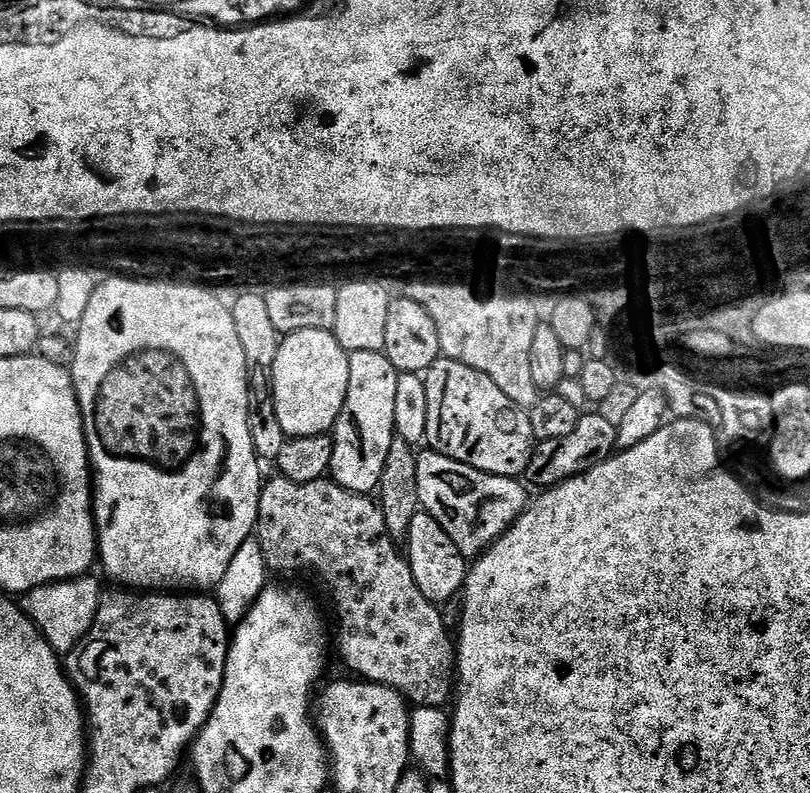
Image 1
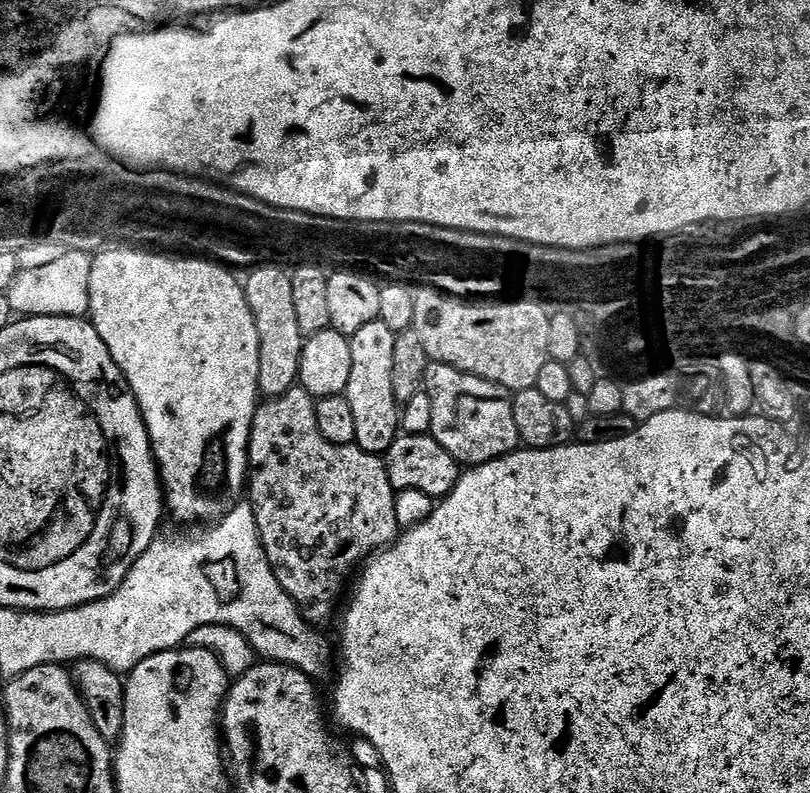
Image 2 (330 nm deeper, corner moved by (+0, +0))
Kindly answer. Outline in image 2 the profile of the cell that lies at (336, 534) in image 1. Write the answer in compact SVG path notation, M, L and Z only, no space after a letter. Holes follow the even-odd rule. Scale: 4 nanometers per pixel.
M297 386L280 396L265 399L257 407L248 438L248 466L256 529L260 531L260 544L266 550L274 578L294 598L309 624L324 624L344 592L352 567L395 544L401 535L396 517L396 492L384 469L384 461L377 453L362 450L356 443L338 446L326 442L322 430L318 430L316 400Z

